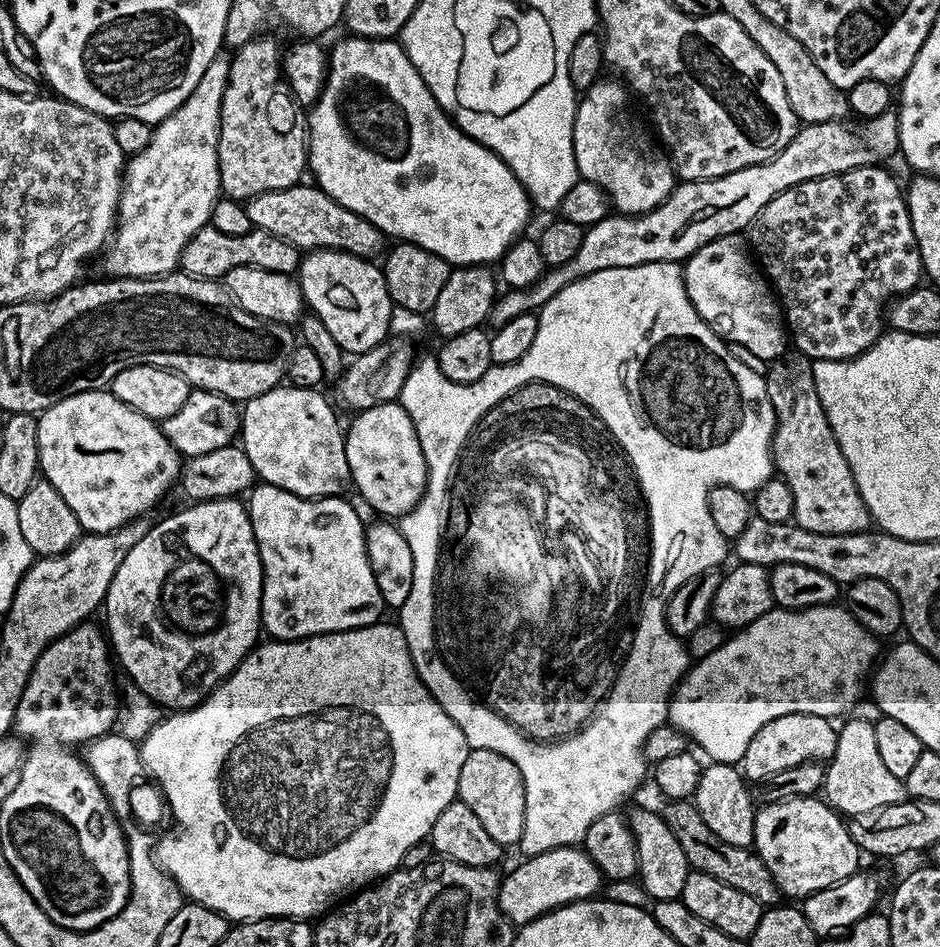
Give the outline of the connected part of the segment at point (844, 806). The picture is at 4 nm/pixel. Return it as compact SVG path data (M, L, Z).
M848 718L839 725L836 734L836 749L824 770L823 799L829 808L835 808L841 817L859 818L882 806L894 806L906 798L903 780L894 778L878 755L878 734L871 720Z

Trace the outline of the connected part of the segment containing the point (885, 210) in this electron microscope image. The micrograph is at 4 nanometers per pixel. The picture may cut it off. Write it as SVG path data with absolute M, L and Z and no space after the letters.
M869 166L855 168L838 174L830 174L822 178L814 178L794 186L790 190L782 190L782 194L775 196L765 208L756 216L750 225L750 248L758 261L765 277L770 281L775 295L778 297L787 331L790 333L791 343L795 351L801 352L809 360L851 360L862 355L870 345L880 339L886 328L886 309L890 302L895 301L908 292L912 292L921 283L922 269L920 266L920 251L914 238L914 230L908 213L908 201L899 184L884 166Z

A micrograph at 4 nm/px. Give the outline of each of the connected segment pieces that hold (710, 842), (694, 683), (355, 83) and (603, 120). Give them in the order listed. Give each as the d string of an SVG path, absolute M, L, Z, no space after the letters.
M668 800L662 808L666 826L674 830L674 838L678 838L678 846L682 846L682 854L686 854L689 865L702 874L710 874L710 878L718 878L718 882L726 882L726 886L734 886L734 890L742 890L742 894L750 894L760 904L772 906L777 903L778 889L770 870L766 870L766 862L752 848L730 846L718 838L718 834L710 834L710 826L702 822L702 814L698 814L695 803L688 800Z
M819 604L813 608L767 612L762 614L762 618L733 631L722 647L714 650L714 654L706 654L706 658L695 661L689 667L684 679L673 691L667 723L684 733L695 747L697 744L701 748L699 751L705 757L708 755L709 761L739 765L746 754L746 746L750 746L750 738L754 738L766 722L774 722L774 718L782 718L786 714L843 717L843 712L847 708L849 711L861 699L863 692L860 691L863 688L865 691L866 677L881 655L876 644L879 644L877 637L866 631L844 606Z
M351 34L345 35L345 40L340 40L336 45L333 46L332 50L330 48L330 55L327 57L327 79L324 81L324 87L320 92L320 96L317 98L316 102L311 105L310 111L312 113L307 113L306 116L306 127L308 129L308 162L307 167L310 169L310 176L312 172L311 179L326 193L330 198L334 198L334 202L338 202L342 206L346 206L346 210L350 210L354 214L358 214L362 218L366 218L374 226L378 226L381 232L384 233L385 237L395 238L400 242L407 242L409 244L417 244L422 246L426 250L430 250L434 254L441 256L445 262L450 266L467 266L470 264L478 264L481 266L491 265L493 262L499 261L500 257L504 255L504 251L507 250L512 244L512 241L517 239L521 235L520 232L528 224L528 203L530 203L530 197L528 191L524 189L522 185L518 182L518 178L512 174L510 166L506 166L506 162L500 159L488 149L485 144L479 144L477 140L471 140L461 128L456 125L451 116L440 107L439 102L436 101L436 96L430 94L430 90L426 86L426 82L422 78L422 74L418 74L418 70L414 66L414 62L410 62L410 58L406 54L404 45L397 42L395 39L368 39L366 37L353 36Z
M601 79L579 97L574 118L574 158L585 180L594 182L608 195L611 207L617 213L626 216L641 216L644 212L654 210L668 197L678 183L678 177L669 161L663 155L651 156L643 152L644 144L638 133L628 121L628 96L630 92L619 79Z

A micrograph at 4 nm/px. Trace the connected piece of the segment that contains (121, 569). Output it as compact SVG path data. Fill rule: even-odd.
M237 497L226 499L199 501L189 505L188 509L176 512L158 524L148 532L141 535L140 541L125 552L116 567L116 573L108 587L108 595L105 596L102 612L108 615L108 628L106 636L110 641L111 651L115 659L124 667L126 675L132 679L131 683L147 694L153 705L168 706L170 710L184 711L195 708L204 700L205 696L223 683L232 675L237 666L244 661L245 656L257 647L256 635L261 635L262 625L260 622L261 590L263 588L263 568L261 566L260 551L257 548L257 540L253 534L253 524L250 522L247 505ZM246 580L246 592L239 592L236 588L224 588L228 583L234 586L242 585Z

